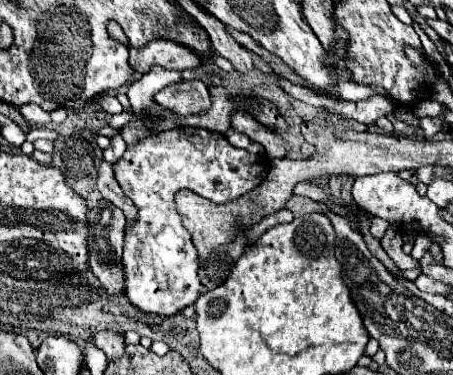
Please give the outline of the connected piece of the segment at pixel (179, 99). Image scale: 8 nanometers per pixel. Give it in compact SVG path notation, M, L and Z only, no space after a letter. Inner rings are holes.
M199 79L167 85L155 95L155 101L165 109L175 111L175 115L179 117L199 115L211 107L209 87Z

